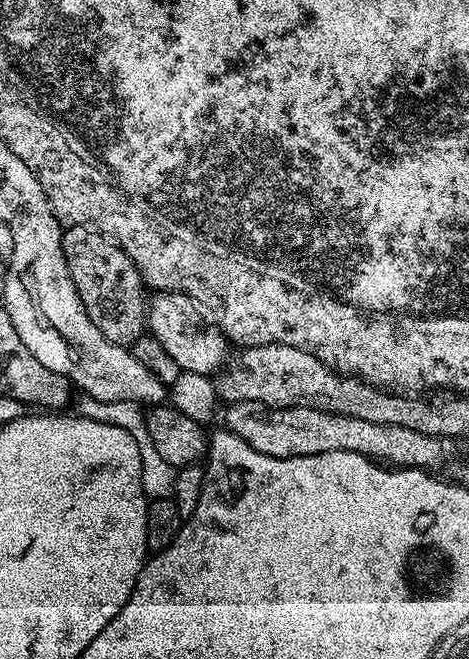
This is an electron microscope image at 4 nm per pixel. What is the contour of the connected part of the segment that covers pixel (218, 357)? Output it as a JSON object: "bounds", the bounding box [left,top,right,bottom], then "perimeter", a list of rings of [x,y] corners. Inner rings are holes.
{"bounds":[146,291,230,376],"perimeter":[[[161,291],[153,296],[156,297],[153,300],[151,297],[146,304],[146,328],[154,339],[162,342],[162,350],[166,350],[166,354],[170,354],[170,358],[174,358],[176,365],[185,372],[197,372],[203,376],[215,373],[225,363],[224,351],[230,348],[224,333],[215,326],[207,328],[204,325],[205,313],[189,296]]]}

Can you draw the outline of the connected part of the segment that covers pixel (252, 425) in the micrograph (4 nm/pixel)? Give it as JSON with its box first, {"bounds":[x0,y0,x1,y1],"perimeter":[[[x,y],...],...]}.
{"bounds":[227,401,448,469],"perimeter":[[[238,401],[229,403],[227,431],[233,432],[242,442],[246,442],[254,450],[266,454],[270,458],[302,458],[303,456],[317,456],[318,454],[330,454],[331,452],[353,452],[362,454],[370,460],[387,462],[392,466],[435,469],[445,462],[448,452],[441,437],[427,436],[418,430],[407,429],[406,426],[376,425],[374,422],[354,418],[346,414],[330,413],[326,410],[307,408],[294,405],[292,408],[272,408],[260,401]]]}

